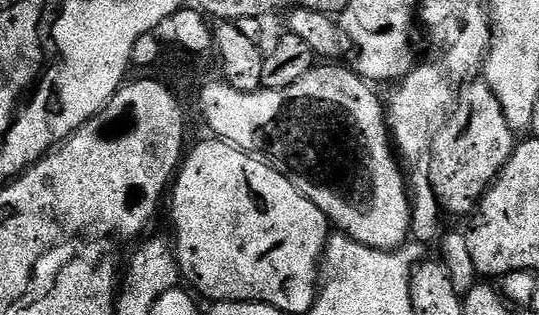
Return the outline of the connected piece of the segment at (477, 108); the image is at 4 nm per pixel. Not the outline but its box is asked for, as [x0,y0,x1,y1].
[427,80,515,214]

